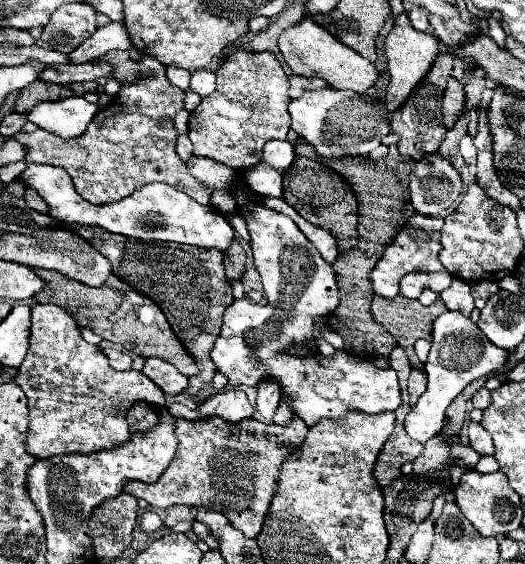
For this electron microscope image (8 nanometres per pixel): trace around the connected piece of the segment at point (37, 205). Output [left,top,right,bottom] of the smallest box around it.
[24,189,48,213]

